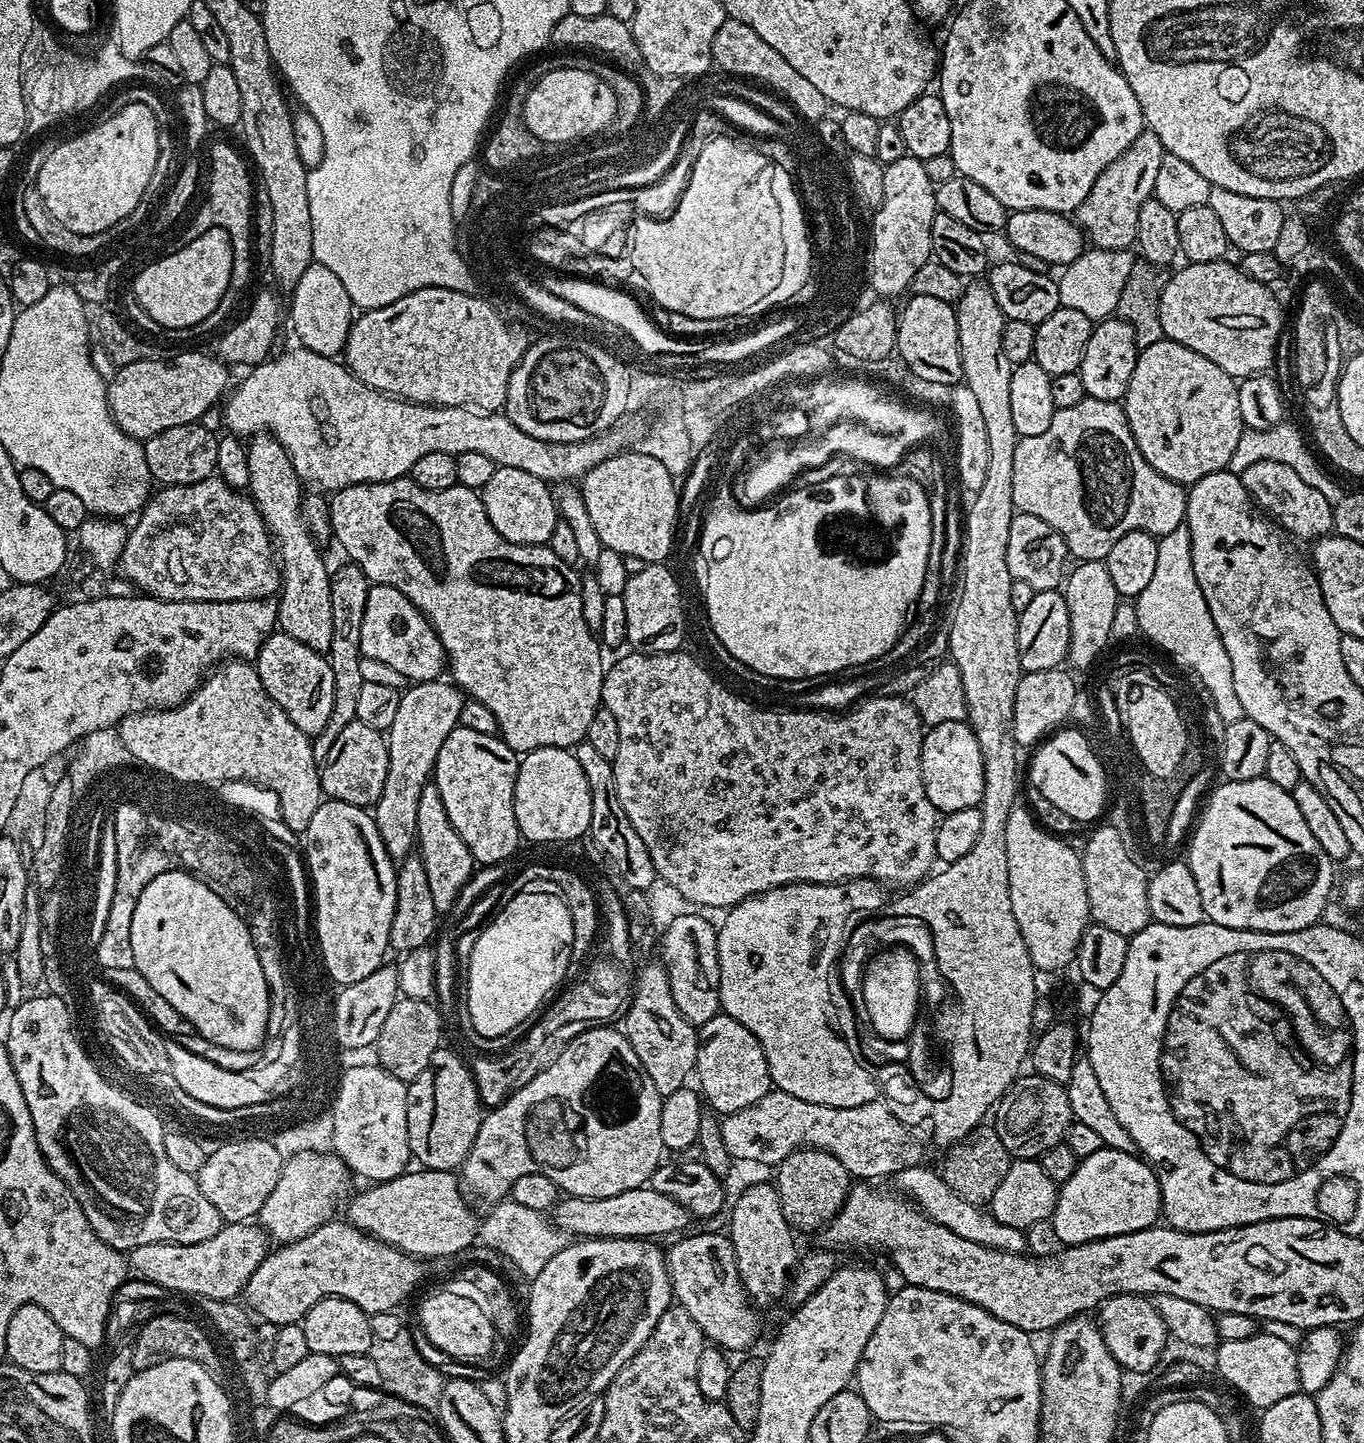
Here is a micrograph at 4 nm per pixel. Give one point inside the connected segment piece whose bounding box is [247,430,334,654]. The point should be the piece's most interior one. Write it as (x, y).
(304, 612)

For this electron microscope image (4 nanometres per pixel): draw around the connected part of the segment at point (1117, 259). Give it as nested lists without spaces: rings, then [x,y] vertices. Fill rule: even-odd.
[[[1089,247],[1074,262],[1063,265],[1061,276],[1058,276],[1058,294],[1063,307],[1078,310],[1086,314],[1093,322],[1107,320],[1115,313],[1118,298],[1122,298],[1122,290],[1126,287],[1126,278],[1130,278],[1130,270],[1134,263],[1131,251],[1119,248]]]

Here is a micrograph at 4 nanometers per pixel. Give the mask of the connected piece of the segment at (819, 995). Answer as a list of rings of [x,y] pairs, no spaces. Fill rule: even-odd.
[[[843,880],[840,884],[787,884],[746,898],[741,904],[727,909],[723,913],[724,921],[719,921],[716,941],[723,1015],[734,1018],[734,1022],[742,1022],[742,1026],[758,1038],[766,1054],[773,1085],[781,1092],[794,1094],[794,1098],[802,1098],[802,1102],[849,1108],[877,1099],[877,1077],[874,1074],[872,1077],[871,1070],[863,1064],[865,1061],[853,1044],[856,1040],[857,1013],[854,1006],[852,1010],[852,1000],[844,992],[840,981],[838,965],[841,954],[836,948],[844,948],[840,940],[860,916],[859,912],[876,914],[885,907],[884,892],[885,889],[874,880]]]

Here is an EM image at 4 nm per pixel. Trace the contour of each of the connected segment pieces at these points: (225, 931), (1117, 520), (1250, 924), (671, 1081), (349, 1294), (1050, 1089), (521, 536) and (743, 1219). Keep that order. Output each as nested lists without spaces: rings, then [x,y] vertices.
[[[179,870],[159,874],[146,890],[142,890],[138,906],[134,906],[134,922],[130,922],[130,947],[134,950],[135,968],[182,1018],[192,1023],[196,1034],[218,1046],[257,1051],[268,1036],[266,978],[241,913],[236,913],[215,887],[207,886],[203,879]]]
[[[1090,396],[1082,402],[1078,402],[1078,406],[1070,406],[1066,410],[1058,408],[1054,418],[1050,418],[1050,426],[1044,433],[1022,436],[1014,446],[1015,511],[1034,514],[1034,518],[1042,518],[1042,522],[1046,522],[1046,526],[1054,526],[1054,530],[1058,530],[1058,534],[1062,534],[1069,553],[1077,561],[1103,560],[1105,556],[1110,554],[1110,546],[1114,546],[1114,542],[1118,542],[1118,538],[1122,538],[1122,534],[1149,532],[1151,536],[1159,538],[1170,534],[1170,530],[1178,530],[1185,523],[1184,515],[1186,514],[1187,501],[1188,494],[1185,485],[1158,474],[1158,470],[1154,470],[1154,466],[1150,466],[1150,462],[1146,462],[1146,458],[1142,458],[1142,450],[1138,450],[1138,442],[1134,442],[1134,434],[1130,430],[1123,407],[1114,400],[1099,400]]]
[[[1266,779],[1238,782],[1220,782],[1212,792],[1200,825],[1192,836],[1186,862],[1198,882],[1198,894],[1202,894],[1205,917],[1211,923],[1251,932],[1293,932],[1306,930],[1312,924],[1321,923],[1328,895],[1332,892],[1332,868],[1334,862],[1318,846],[1314,834],[1306,826],[1298,810],[1298,802],[1282,786]]]
[[[655,963],[648,964],[641,972],[639,969],[635,973],[630,1003],[623,1013],[625,1016],[622,1031],[630,1042],[634,1054],[638,1054],[638,1062],[642,1062],[642,1070],[650,1074],[650,1082],[654,1082],[654,1090],[658,1090],[660,1096],[666,1097],[674,1094],[674,1090],[685,1087],[695,1073],[700,1037],[697,1025],[682,1018],[682,1014],[674,1006],[668,972],[665,971],[663,963]]]
[[[333,1218],[310,1234],[306,1234],[306,1238],[283,1244],[277,1249],[277,1252],[276,1249],[269,1251],[258,1270],[250,1274],[242,1296],[253,1313],[260,1312],[260,1320],[269,1320],[279,1325],[301,1323],[310,1306],[314,1306],[314,1302],[331,1296],[346,1298],[369,1314],[399,1309],[399,1304],[419,1286],[420,1279],[424,1276],[425,1265],[417,1257],[389,1244],[383,1244],[361,1228],[355,1228],[353,1224],[340,1218]]]
[[[1021,1074],[1008,1087],[994,1109],[994,1127],[998,1142],[1017,1160],[1034,1160],[1050,1146],[1065,1143],[1068,1128],[1074,1123],[1067,1087],[1045,1076]]]
[[[497,467],[494,478],[482,489],[482,503],[494,530],[515,544],[547,545],[558,519],[553,489],[526,470]]]
[[[771,1183],[748,1188],[736,1201],[731,1201],[732,1221],[726,1227],[734,1246],[740,1282],[753,1305],[772,1304],[790,1288],[790,1277],[798,1263],[794,1230],[782,1214],[780,1199]]]

